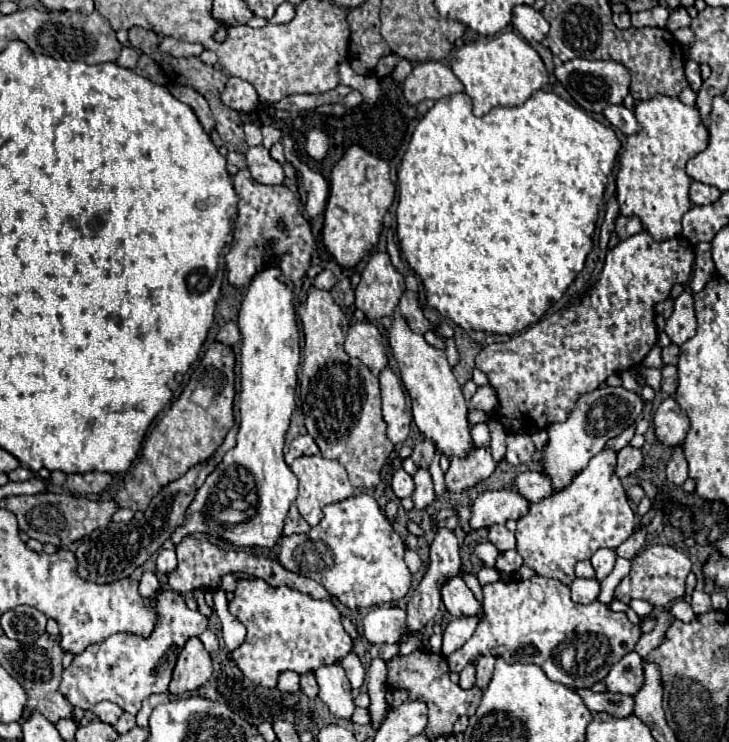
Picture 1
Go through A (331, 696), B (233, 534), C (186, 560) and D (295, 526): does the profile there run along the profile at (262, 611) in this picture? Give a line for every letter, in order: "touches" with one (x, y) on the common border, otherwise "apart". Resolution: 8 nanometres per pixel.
A: touches (325, 663)
B: apart
C: touches (291, 587)
D: apart

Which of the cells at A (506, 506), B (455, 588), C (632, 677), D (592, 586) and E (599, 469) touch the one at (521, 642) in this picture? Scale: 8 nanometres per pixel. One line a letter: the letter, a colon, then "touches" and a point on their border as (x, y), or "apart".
A: apart
B: touches (481, 606)
C: touches (616, 663)
D: touches (579, 603)
E: touches (555, 578)

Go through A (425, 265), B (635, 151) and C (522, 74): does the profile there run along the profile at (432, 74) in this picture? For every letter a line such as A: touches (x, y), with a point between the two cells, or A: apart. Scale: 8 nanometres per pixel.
A: touches (449, 95)
B: apart
C: touches (456, 76)

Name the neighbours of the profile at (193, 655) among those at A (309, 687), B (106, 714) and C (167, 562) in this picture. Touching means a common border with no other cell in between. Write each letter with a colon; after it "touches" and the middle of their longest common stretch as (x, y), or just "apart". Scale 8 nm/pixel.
A: apart
B: apart
C: apart

